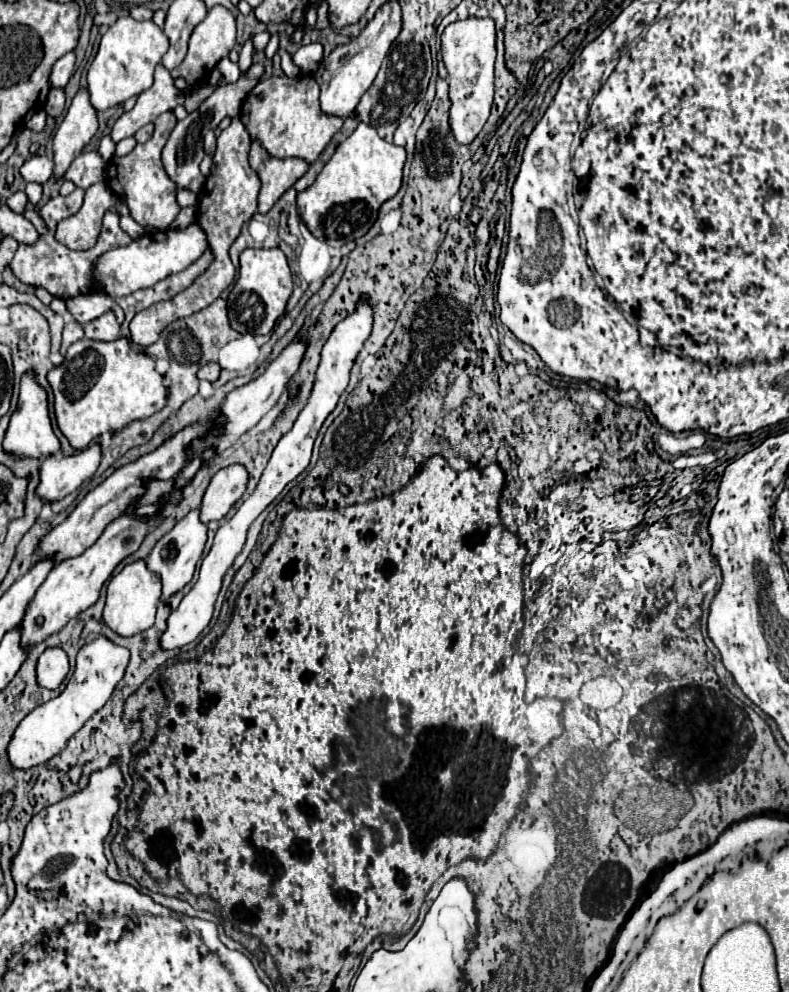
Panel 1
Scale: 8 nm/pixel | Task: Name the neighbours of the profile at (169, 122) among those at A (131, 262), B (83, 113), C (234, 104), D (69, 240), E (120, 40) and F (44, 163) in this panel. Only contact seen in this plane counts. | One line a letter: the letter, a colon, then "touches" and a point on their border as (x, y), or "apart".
A: touches (163, 229)
B: apart
C: touches (162, 161)
D: touches (111, 189)
E: apart
F: apart

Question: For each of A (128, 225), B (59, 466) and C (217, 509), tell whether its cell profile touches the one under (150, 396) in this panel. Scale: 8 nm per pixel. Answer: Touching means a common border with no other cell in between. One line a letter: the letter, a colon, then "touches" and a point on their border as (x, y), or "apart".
A: apart
B: touches (86, 447)
C: apart

